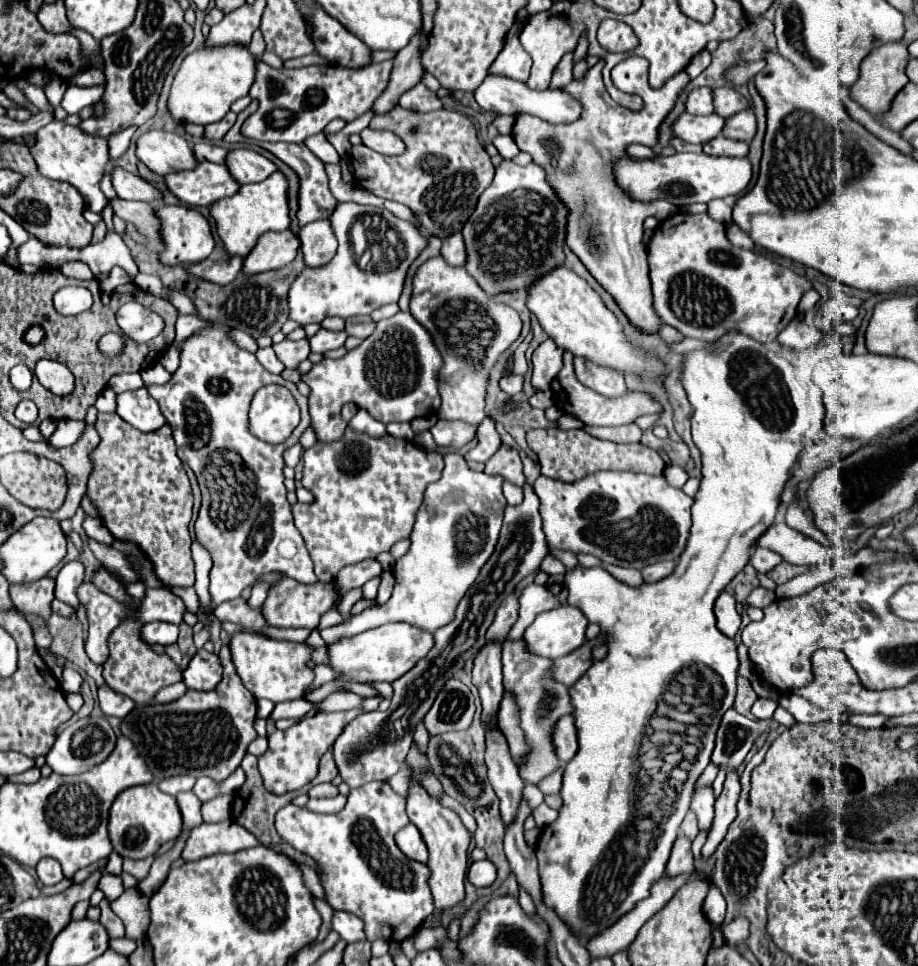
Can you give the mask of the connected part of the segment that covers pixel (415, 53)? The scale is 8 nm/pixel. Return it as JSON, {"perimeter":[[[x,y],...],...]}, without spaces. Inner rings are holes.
{"perimeter":[[[420,29],[410,39],[410,43],[396,53],[394,71],[392,71],[392,79],[388,83],[388,91],[384,91],[384,95],[380,95],[380,99],[376,99],[376,103],[374,103],[376,113],[390,111],[392,107],[396,107],[400,95],[420,81],[420,77],[424,73],[424,67],[420,63],[420,37],[422,37],[422,33],[424,31]]]}

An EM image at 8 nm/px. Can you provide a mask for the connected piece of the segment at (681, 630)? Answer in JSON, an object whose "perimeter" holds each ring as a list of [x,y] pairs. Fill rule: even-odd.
{"perimeter":[[[728,333],[712,347],[714,349],[710,351],[702,349],[686,353],[682,369],[682,383],[694,409],[692,439],[702,455],[702,483],[694,495],[688,545],[680,555],[674,573],[652,585],[644,583],[640,587],[630,587],[614,579],[602,567],[576,565],[568,571],[562,561],[550,555],[544,557],[540,565],[546,573],[562,573],[564,585],[568,587],[568,603],[580,609],[590,623],[598,623],[600,631],[608,639],[608,655],[602,661],[594,661],[590,669],[570,687],[572,717],[578,731],[578,753],[564,771],[564,783],[560,789],[562,807],[558,811],[558,819],[542,829],[540,841],[534,849],[538,857],[542,903],[554,909],[580,941],[596,937],[614,925],[622,915],[632,911],[638,901],[650,895],[652,883],[664,875],[664,863],[668,863],[672,843],[678,837],[678,827],[690,807],[694,783],[710,763],[720,717],[733,707],[736,697],[736,643],[718,631],[714,601],[744,569],[750,561],[750,549],[774,523],[780,495],[790,479],[790,471],[798,463],[798,455],[806,441],[812,439],[812,407],[808,403],[806,383],[796,375],[796,369],[786,359],[768,351],[760,341],[740,333]],[[694,663],[704,663],[716,671],[726,689],[721,706],[702,738],[704,747],[680,747],[678,751],[662,751],[664,755],[660,755],[660,751],[650,755],[641,745],[649,719],[661,701],[668,681]],[[638,751],[642,765],[640,781],[646,775],[644,783],[636,781],[640,766],[636,758]]]}

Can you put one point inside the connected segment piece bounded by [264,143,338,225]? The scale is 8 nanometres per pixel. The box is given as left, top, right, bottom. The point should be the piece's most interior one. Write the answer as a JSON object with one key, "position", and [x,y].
{"position":[316,202]}

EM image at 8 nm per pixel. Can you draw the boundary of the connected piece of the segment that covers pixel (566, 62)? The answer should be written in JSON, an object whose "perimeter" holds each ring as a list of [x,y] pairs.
{"perimeter":[[[566,53],[562,57],[562,61],[558,63],[554,75],[552,75],[550,89],[558,89],[558,87],[570,83],[570,79],[572,79],[572,67],[574,67],[574,53]]]}

